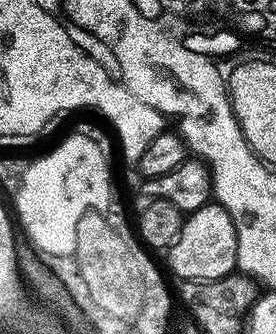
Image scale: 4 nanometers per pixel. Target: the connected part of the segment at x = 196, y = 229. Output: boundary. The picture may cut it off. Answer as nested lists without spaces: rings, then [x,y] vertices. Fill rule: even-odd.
[[[209,205],[191,212],[184,220],[184,228],[178,241],[170,249],[172,271],[180,281],[213,283],[225,279],[237,270],[240,258],[240,238],[236,232],[236,220],[222,206]]]

